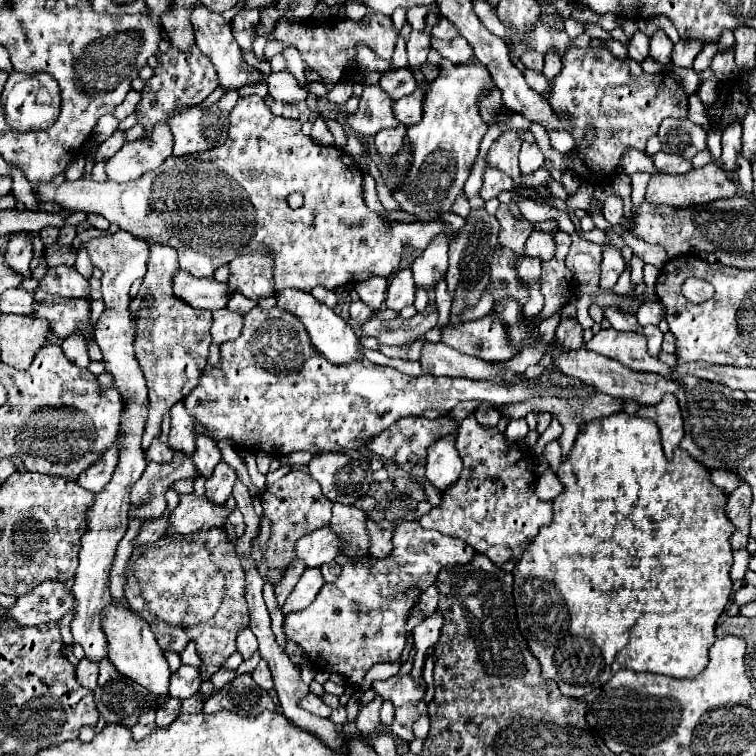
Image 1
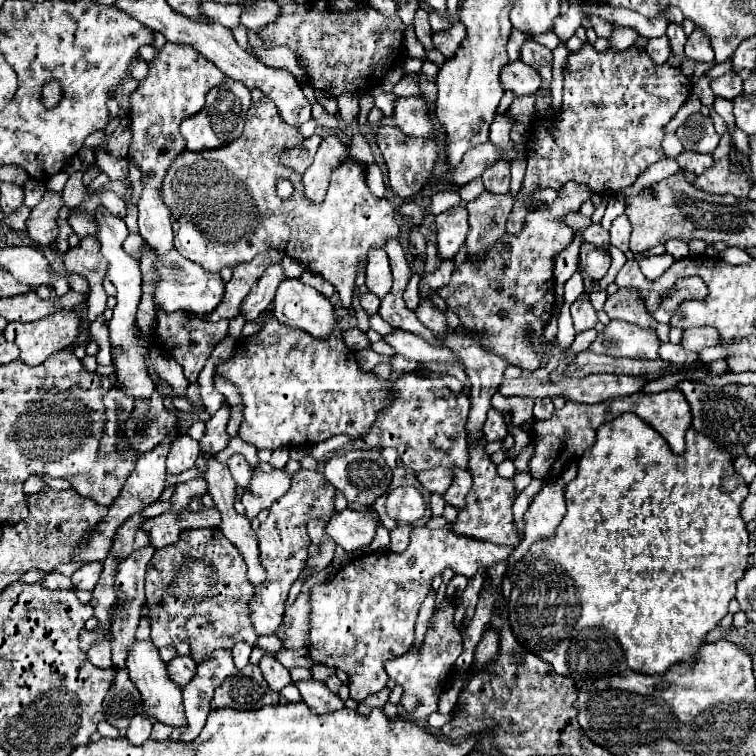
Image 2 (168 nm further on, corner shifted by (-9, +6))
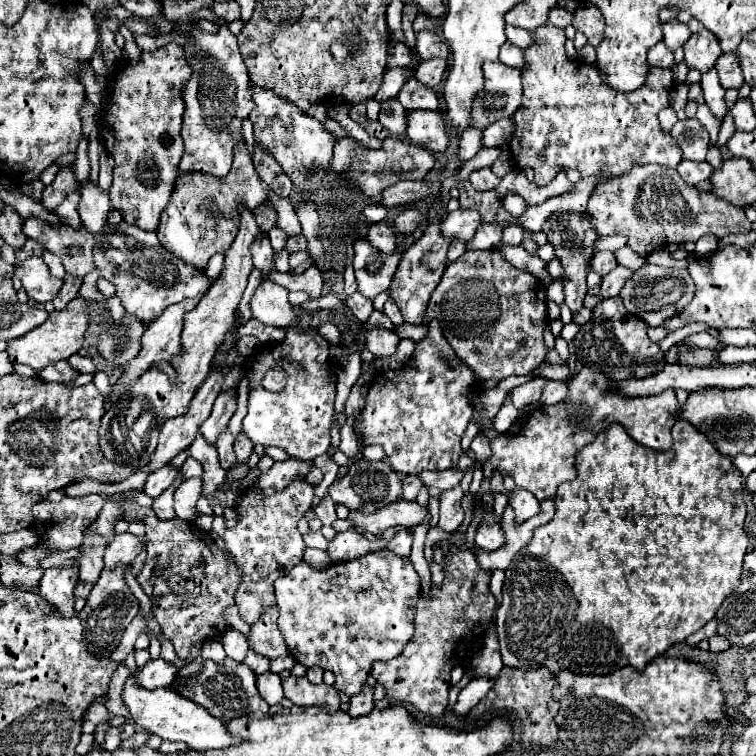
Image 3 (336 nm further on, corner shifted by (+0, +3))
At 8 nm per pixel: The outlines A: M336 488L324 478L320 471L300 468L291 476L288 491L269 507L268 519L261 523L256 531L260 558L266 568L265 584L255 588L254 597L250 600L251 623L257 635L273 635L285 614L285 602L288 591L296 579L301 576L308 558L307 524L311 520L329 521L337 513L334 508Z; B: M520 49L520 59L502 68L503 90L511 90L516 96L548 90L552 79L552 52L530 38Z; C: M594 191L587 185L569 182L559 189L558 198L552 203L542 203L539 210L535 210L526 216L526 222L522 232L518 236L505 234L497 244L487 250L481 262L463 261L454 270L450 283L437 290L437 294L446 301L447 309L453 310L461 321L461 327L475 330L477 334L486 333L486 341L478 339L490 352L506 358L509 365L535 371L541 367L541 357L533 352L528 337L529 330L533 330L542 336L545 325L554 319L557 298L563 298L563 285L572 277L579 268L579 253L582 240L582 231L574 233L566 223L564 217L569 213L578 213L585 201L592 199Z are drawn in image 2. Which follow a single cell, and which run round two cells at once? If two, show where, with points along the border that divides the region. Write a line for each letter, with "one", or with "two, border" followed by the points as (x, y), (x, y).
A: one
B: two, border (519, 59), (529, 64), (538, 73), (541, 77), (540, 87), (542, 89)
C: two, border (575, 234), (553, 261), (554, 292), (557, 297)

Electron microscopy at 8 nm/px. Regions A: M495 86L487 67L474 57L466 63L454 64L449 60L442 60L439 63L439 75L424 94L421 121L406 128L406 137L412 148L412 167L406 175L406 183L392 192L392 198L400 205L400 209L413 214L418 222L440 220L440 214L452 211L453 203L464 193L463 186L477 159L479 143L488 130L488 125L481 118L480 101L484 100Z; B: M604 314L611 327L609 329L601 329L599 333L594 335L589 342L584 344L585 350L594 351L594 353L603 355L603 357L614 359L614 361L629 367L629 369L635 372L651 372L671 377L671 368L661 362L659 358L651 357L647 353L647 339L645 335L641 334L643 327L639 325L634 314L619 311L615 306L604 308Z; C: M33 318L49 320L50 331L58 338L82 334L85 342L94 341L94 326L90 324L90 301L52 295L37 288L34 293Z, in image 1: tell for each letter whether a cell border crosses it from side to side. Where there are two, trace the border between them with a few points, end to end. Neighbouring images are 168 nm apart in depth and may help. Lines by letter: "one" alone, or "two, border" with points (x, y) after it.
A: one
B: two, border (611, 327), (618, 330), (640, 333)
C: one

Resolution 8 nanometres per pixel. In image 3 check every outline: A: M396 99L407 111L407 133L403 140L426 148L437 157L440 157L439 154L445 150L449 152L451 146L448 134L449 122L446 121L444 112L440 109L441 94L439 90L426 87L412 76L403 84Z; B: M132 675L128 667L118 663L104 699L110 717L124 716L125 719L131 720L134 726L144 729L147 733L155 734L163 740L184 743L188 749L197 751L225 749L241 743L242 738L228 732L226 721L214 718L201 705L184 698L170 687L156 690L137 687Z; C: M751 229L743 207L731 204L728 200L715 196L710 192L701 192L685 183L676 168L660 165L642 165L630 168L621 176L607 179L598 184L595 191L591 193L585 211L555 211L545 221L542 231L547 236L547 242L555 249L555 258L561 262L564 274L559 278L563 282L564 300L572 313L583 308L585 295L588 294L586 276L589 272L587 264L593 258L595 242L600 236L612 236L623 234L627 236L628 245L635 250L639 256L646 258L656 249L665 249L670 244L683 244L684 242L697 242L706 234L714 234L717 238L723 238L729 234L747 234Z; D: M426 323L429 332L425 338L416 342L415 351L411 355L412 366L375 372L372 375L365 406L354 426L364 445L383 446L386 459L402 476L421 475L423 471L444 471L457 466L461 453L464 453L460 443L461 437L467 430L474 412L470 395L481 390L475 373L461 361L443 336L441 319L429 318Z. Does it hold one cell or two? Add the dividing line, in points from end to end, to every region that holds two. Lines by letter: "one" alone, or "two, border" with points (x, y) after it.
A: two, border (440, 110), (417, 109), (407, 111)
B: two, border (131, 677), (126, 680), (121, 693), (122, 700), (128, 709), (131, 719)
C: two, border (586, 209), (591, 216), (591, 223), (599, 236)
D: one

